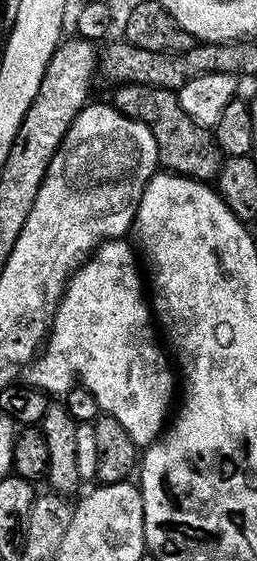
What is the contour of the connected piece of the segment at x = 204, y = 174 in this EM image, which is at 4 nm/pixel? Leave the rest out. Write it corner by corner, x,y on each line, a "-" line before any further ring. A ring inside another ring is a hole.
119,84
114,87
113,105
125,116
135,118
151,129
157,140
160,163
172,174
183,174
186,178
200,180
218,179
219,169
223,167
225,155
215,143
214,133
208,127
194,122
181,108
179,95
174,90
142,86
141,84

